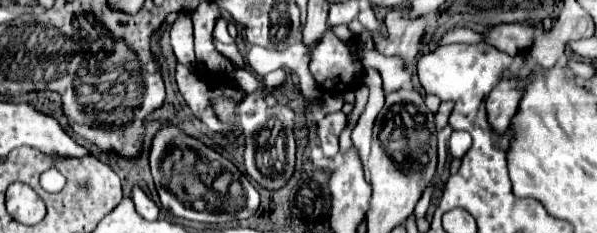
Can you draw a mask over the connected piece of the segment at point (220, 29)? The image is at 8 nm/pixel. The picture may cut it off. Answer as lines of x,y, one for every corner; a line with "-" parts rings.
223,17
217,19
217,25
213,29
213,37
219,39
221,43
233,43
233,37
227,33
227,21

